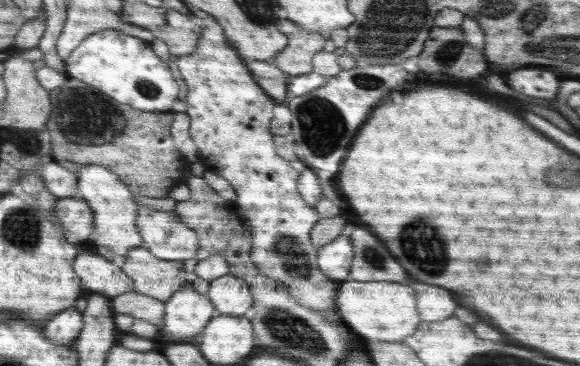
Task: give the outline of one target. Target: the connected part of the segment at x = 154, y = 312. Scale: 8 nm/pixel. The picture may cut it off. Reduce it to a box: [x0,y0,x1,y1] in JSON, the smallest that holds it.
[110,292,165,326]

